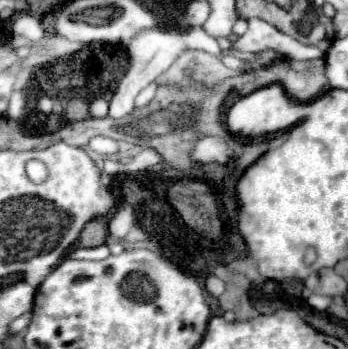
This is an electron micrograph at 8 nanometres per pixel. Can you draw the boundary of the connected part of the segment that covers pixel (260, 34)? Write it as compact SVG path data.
M252 18L246 34L232 42L232 50L236 52L254 52L266 48L274 48L282 52L286 58L296 58L296 60L312 60L324 56L324 52L320 52L316 46L306 46L302 42L296 42L292 36L280 32L276 26L258 18Z

